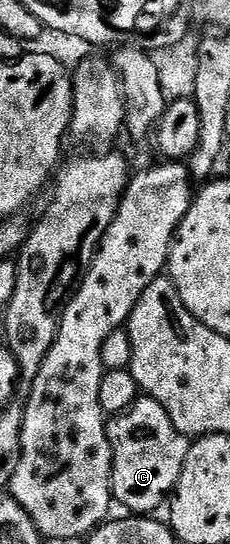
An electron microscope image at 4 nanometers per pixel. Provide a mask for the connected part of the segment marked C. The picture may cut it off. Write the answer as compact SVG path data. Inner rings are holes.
M139 399L127 412L118 413L116 416L112 418L108 422L107 425L109 431L109 446L113 448L113 499L114 502L119 506L122 505L122 510L128 511L133 515L149 515L154 511L153 509L157 509L166 504L167 498L172 494L173 490L177 487L177 480L179 479L179 475L183 471L183 463L187 459L187 455L189 454L189 446L191 444L190 438L185 437L181 434L179 430L175 427L175 423L171 423L171 419L167 415L167 411L164 407L162 407L159 402L152 399Z

